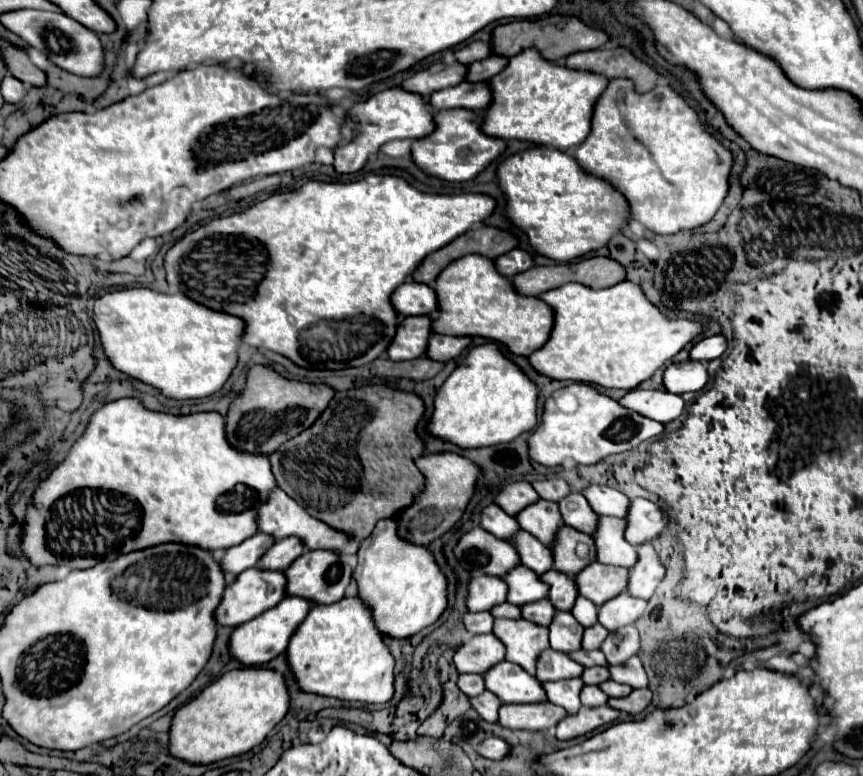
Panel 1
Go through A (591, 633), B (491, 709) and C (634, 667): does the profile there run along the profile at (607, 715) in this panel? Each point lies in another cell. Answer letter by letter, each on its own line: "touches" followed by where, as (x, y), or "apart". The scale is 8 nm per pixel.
A: apart
B: apart
C: apart

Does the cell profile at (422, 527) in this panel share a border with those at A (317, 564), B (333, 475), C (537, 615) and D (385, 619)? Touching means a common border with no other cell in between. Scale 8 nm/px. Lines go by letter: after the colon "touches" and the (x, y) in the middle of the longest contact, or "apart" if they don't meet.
A: apart
B: touches (423, 486)
C: apart
D: touches (407, 537)

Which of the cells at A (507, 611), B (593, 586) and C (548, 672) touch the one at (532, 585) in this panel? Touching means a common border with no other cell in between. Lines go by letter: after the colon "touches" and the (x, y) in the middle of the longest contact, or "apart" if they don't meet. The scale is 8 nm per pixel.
A: touches (513, 604)
B: apart
C: apart

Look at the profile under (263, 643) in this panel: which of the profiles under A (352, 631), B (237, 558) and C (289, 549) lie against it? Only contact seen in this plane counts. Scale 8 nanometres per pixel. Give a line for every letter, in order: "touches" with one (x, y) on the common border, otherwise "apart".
A: touches (297, 628)
B: apart
C: apart

